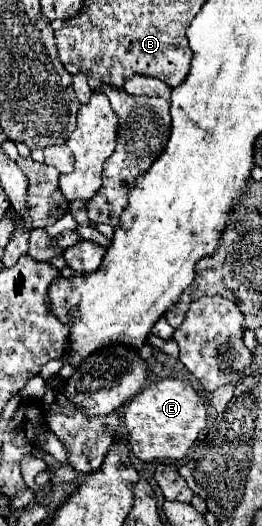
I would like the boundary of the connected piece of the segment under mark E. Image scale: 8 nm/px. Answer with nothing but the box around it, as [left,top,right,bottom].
[123,378,207,462]

